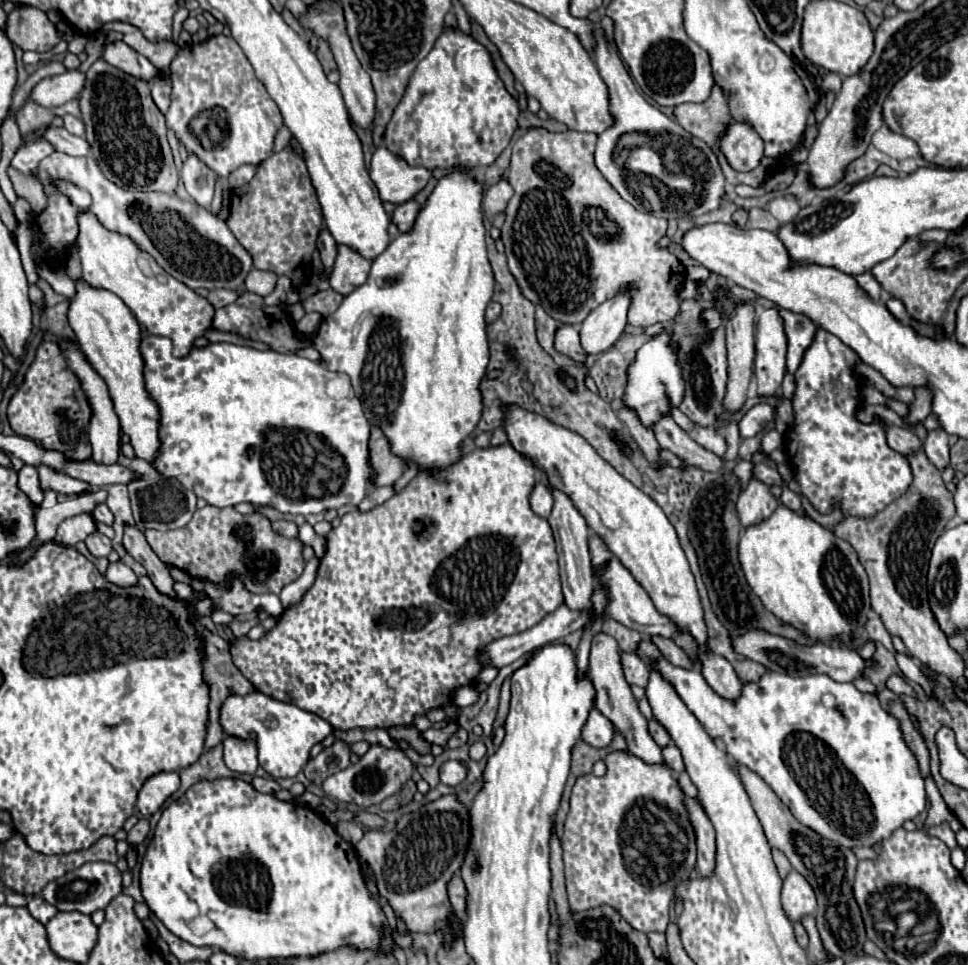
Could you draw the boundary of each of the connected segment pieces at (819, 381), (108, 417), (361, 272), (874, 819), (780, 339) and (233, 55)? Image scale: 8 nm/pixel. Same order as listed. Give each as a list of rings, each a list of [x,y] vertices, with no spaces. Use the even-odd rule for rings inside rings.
[[[817,329],[817,337],[795,373],[795,421],[789,445],[785,443],[785,451],[797,469],[801,493],[821,513],[829,513],[831,503],[839,501],[845,517],[875,515],[911,485],[909,463],[901,453],[889,449],[881,421],[873,419],[871,425],[863,425],[855,419],[859,389],[853,369],[857,363],[855,351],[835,335]]]
[[[61,341],[59,345],[63,347],[63,353],[67,355],[69,367],[75,371],[75,375],[79,375],[79,379],[83,383],[83,391],[87,391],[87,397],[91,399],[91,407],[95,407],[95,419],[91,419],[91,431],[89,431],[89,441],[91,441],[91,447],[93,447],[93,461],[99,463],[99,465],[113,465],[113,463],[117,463],[117,457],[119,457],[119,451],[121,451],[121,445],[119,445],[121,425],[119,425],[117,413],[113,411],[113,401],[109,397],[107,385],[93,371],[93,367],[83,359],[79,349],[71,341]]]
[[[337,245],[337,259],[329,283],[341,295],[349,295],[363,279],[367,279],[367,271],[371,269],[371,261],[361,253],[353,251],[347,245]]]
[[[651,639],[639,643],[637,655],[651,661],[673,683],[705,731],[725,745],[731,761],[755,771],[781,797],[795,819],[825,839],[837,841],[843,847],[871,847],[925,809],[925,779],[919,771],[917,757],[903,737],[899,719],[881,707],[877,695],[861,693],[853,683],[837,683],[829,675],[791,677],[767,671],[759,681],[743,683],[741,695],[729,701],[707,685],[699,669],[685,671],[665,661]]]
[[[763,309],[757,317],[755,329],[755,377],[759,383],[759,395],[773,395],[779,391],[785,375],[787,337],[783,329],[783,317],[779,309]]]
[[[217,35],[209,37],[203,43],[181,47],[177,57],[169,65],[169,77],[173,83],[171,107],[165,113],[167,129],[171,129],[177,141],[187,149],[187,153],[197,155],[219,179],[227,179],[237,167],[251,163],[259,165],[273,153],[273,139],[283,127],[283,117],[275,101],[257,79],[251,63],[247,61],[243,49],[235,43],[233,37]]]

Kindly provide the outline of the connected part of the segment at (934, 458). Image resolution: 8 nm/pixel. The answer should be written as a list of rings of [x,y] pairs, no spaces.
[[[933,429],[933,431],[929,431],[927,439],[923,441],[923,449],[925,449],[929,461],[941,471],[949,465],[949,443],[947,443],[947,439],[949,439],[949,435],[943,429]]]

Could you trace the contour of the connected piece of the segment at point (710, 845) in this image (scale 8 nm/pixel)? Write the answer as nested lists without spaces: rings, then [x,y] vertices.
[[[685,797],[683,805],[687,807],[689,821],[697,837],[697,869],[701,871],[701,875],[711,875],[715,867],[715,829],[707,819],[703,807],[695,799]]]

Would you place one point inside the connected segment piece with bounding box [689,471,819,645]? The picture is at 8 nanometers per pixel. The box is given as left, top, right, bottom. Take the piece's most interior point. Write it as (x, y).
(714, 530)

